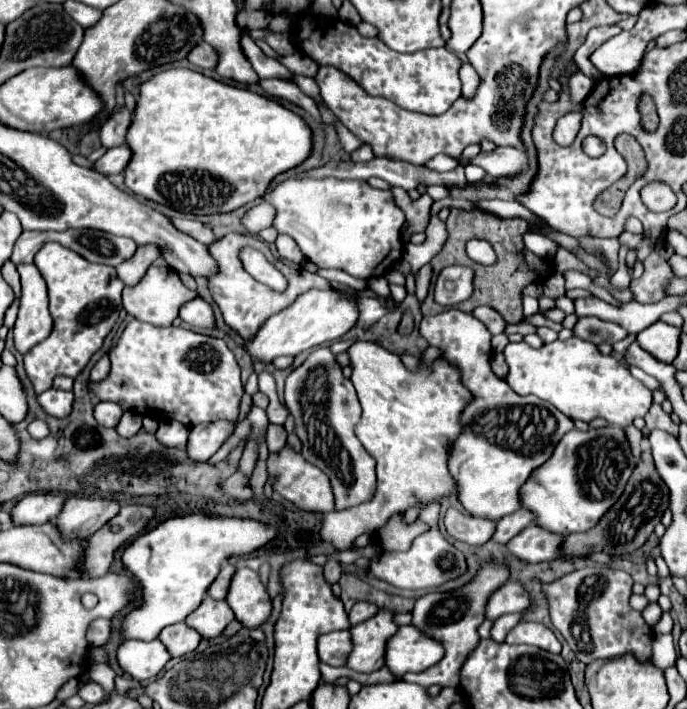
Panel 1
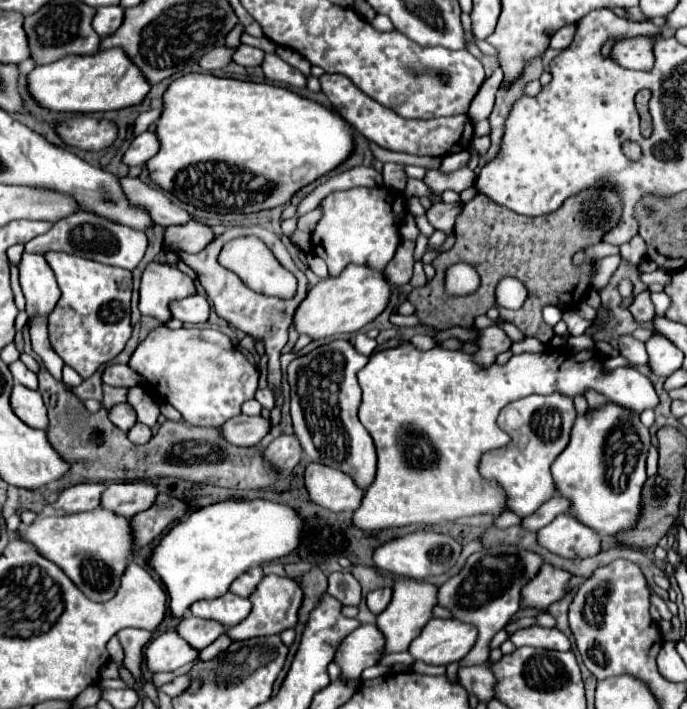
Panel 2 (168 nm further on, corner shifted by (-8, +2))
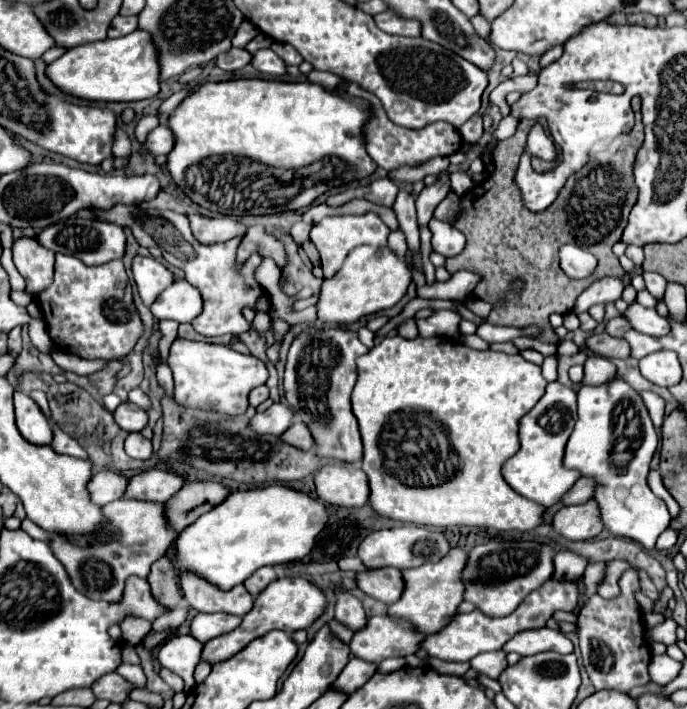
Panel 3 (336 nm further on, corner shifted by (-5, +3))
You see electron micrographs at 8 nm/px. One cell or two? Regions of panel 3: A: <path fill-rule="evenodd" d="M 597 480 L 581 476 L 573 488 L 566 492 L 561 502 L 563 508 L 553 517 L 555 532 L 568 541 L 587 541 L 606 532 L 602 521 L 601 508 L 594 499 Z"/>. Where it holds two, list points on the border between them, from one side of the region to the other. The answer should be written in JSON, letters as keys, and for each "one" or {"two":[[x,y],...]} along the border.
{"A":{"two":[[593,497],[582,503],[564,506]]}}

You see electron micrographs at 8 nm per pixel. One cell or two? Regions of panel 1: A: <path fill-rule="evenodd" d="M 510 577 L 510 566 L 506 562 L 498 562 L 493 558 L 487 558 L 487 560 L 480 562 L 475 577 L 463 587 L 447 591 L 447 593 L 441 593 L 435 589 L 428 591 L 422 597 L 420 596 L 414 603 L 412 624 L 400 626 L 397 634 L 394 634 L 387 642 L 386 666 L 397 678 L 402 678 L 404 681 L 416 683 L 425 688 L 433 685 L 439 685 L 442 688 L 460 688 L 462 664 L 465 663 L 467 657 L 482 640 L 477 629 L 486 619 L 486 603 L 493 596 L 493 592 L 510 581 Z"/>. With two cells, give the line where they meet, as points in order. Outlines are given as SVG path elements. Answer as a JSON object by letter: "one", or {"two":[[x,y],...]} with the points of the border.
{"A":{"two":[[411,625],[435,637],[444,648],[444,655],[424,670],[408,671],[401,677]]}}

